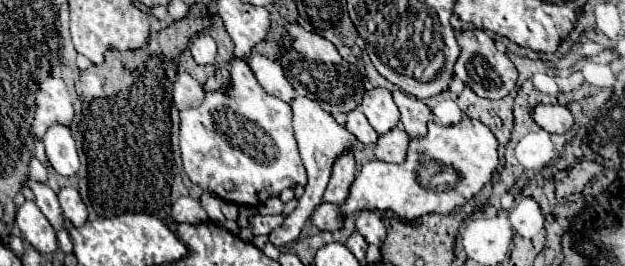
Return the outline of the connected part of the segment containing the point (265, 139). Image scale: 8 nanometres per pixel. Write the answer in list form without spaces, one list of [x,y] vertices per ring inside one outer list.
[[[232,57],[230,59],[230,81],[228,81],[228,87],[222,87],[218,91],[212,91],[212,93],[206,93],[204,95],[204,101],[200,107],[192,107],[192,109],[184,109],[180,111],[180,151],[182,151],[182,163],[184,163],[184,171],[188,173],[190,181],[198,187],[202,187],[204,191],[208,193],[214,193],[218,195],[220,199],[224,201],[232,201],[236,205],[260,205],[264,203],[268,197],[276,197],[282,193],[282,189],[286,187],[296,187],[298,183],[306,183],[306,169],[302,165],[302,159],[300,159],[300,153],[296,149],[296,139],[294,139],[294,131],[292,131],[292,113],[290,113],[290,105],[284,103],[284,101],[278,101],[276,97],[270,97],[258,83],[256,83],[256,77],[252,73],[252,69],[248,67],[248,63],[244,59],[238,59],[238,57]]]

